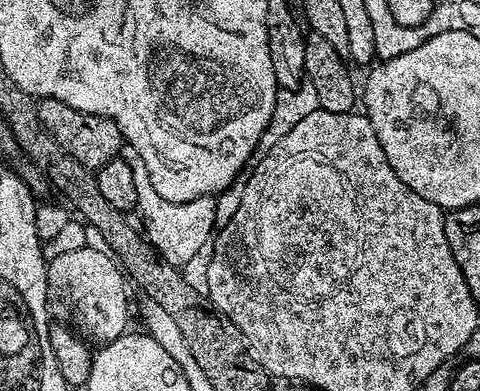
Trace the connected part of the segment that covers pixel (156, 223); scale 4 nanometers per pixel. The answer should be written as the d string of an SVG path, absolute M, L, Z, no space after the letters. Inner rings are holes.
M124 149L121 157L129 164L129 168L133 168L133 180L137 184L137 200L139 201L137 210L138 213L143 213L142 233L166 262L180 268L186 267L186 262L193 261L202 250L204 253L208 249L216 233L216 199L214 197L197 198L188 202L165 200L154 191L153 184L149 180L149 172L145 170L145 164L135 150Z

